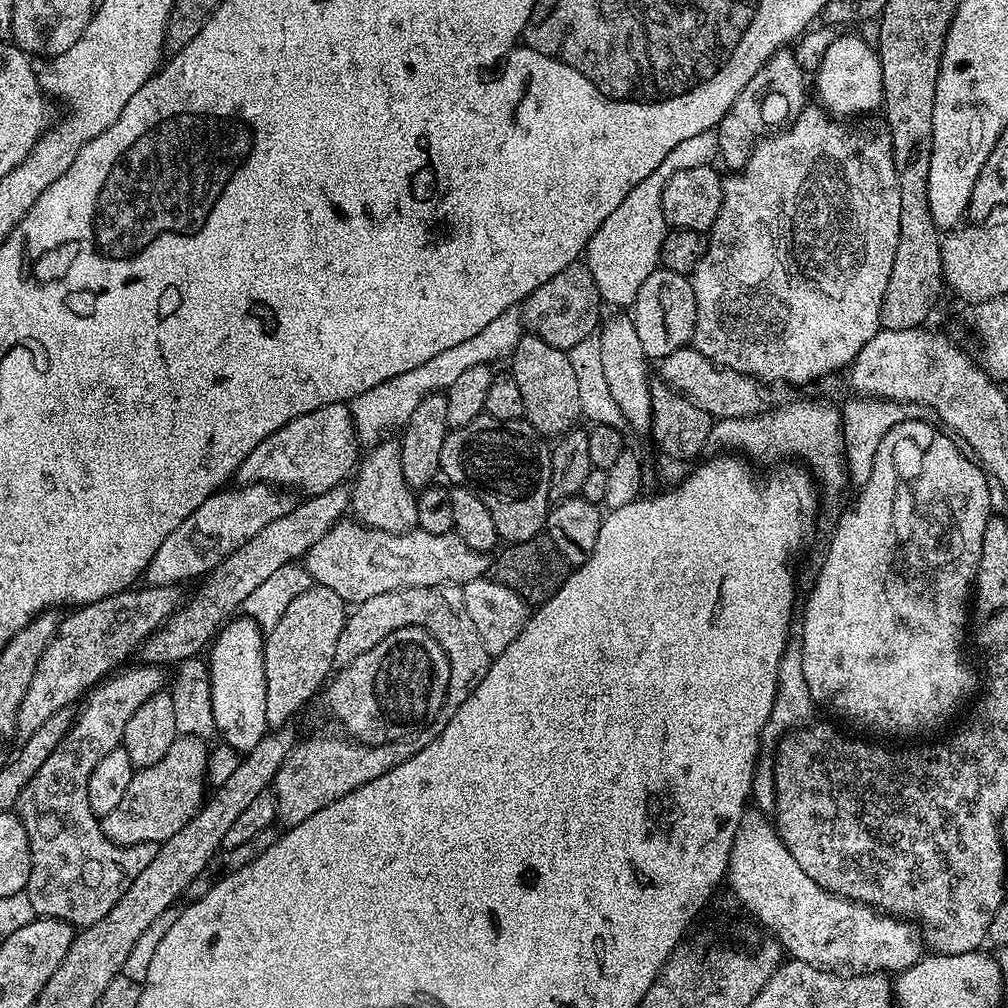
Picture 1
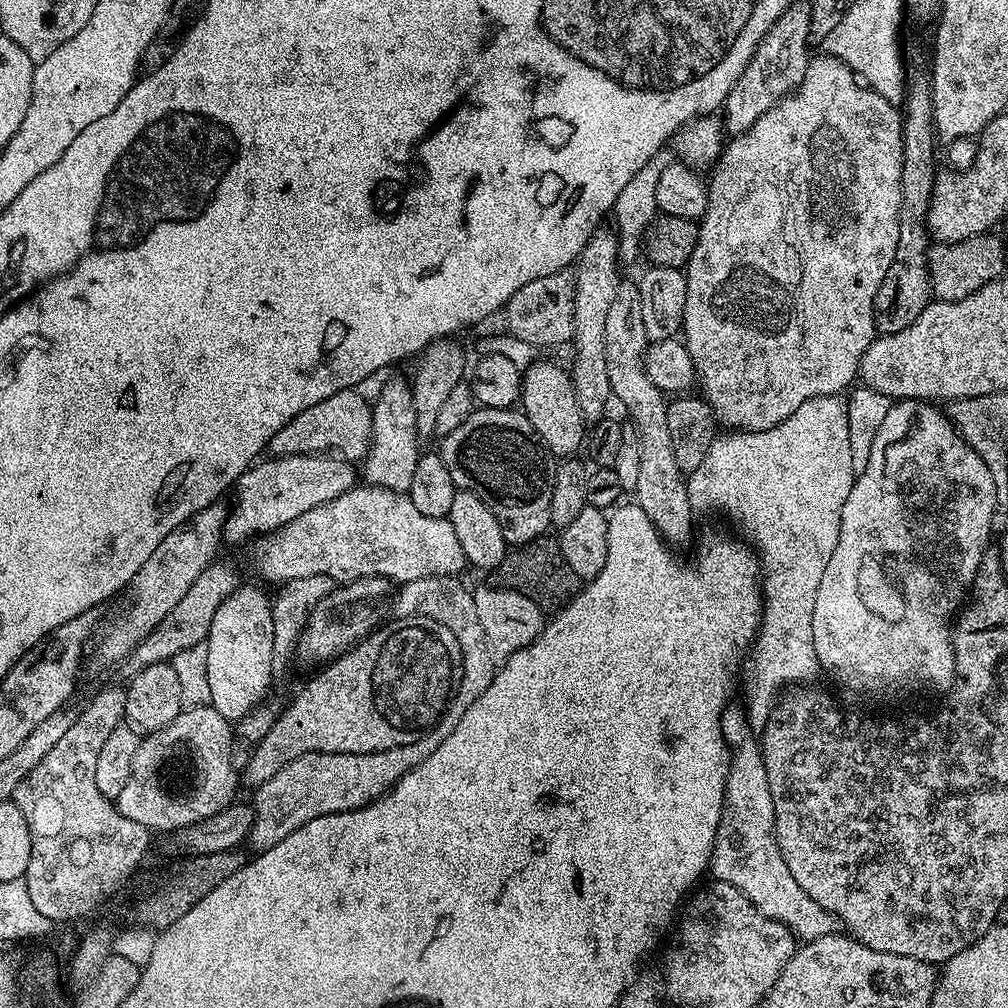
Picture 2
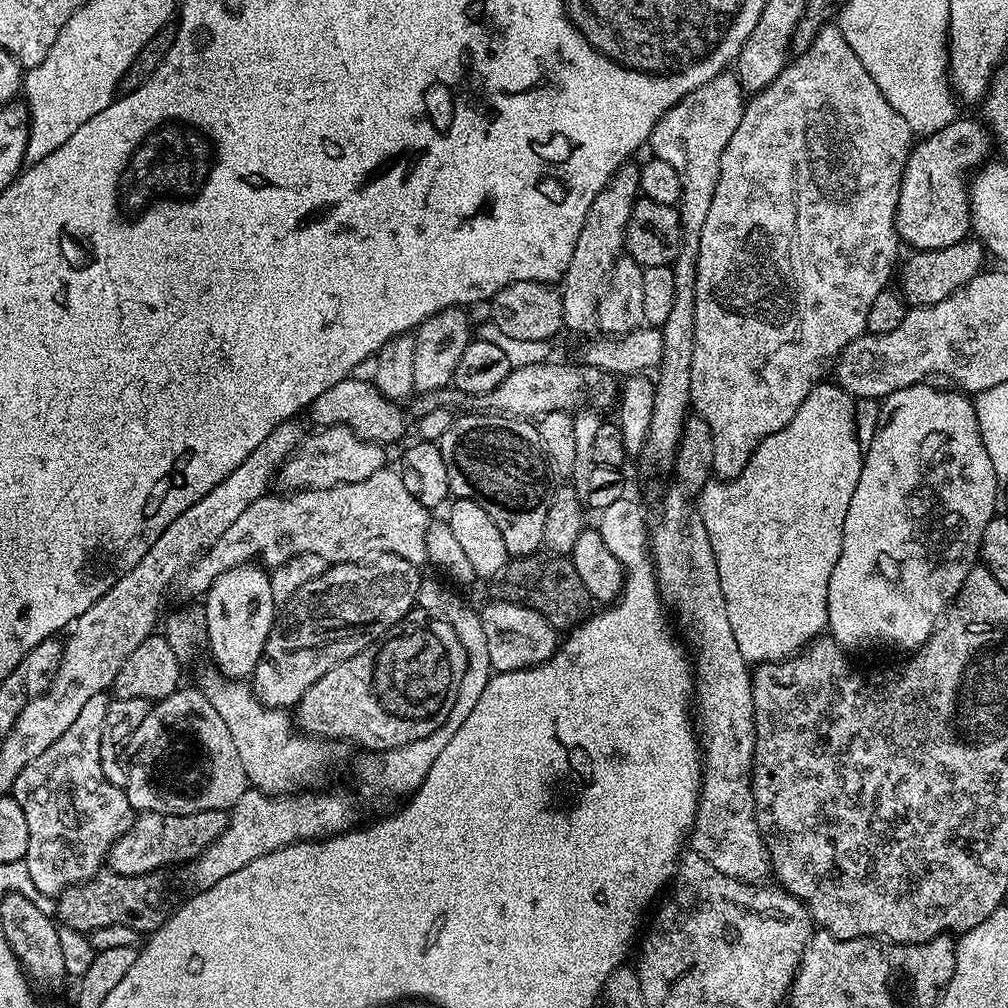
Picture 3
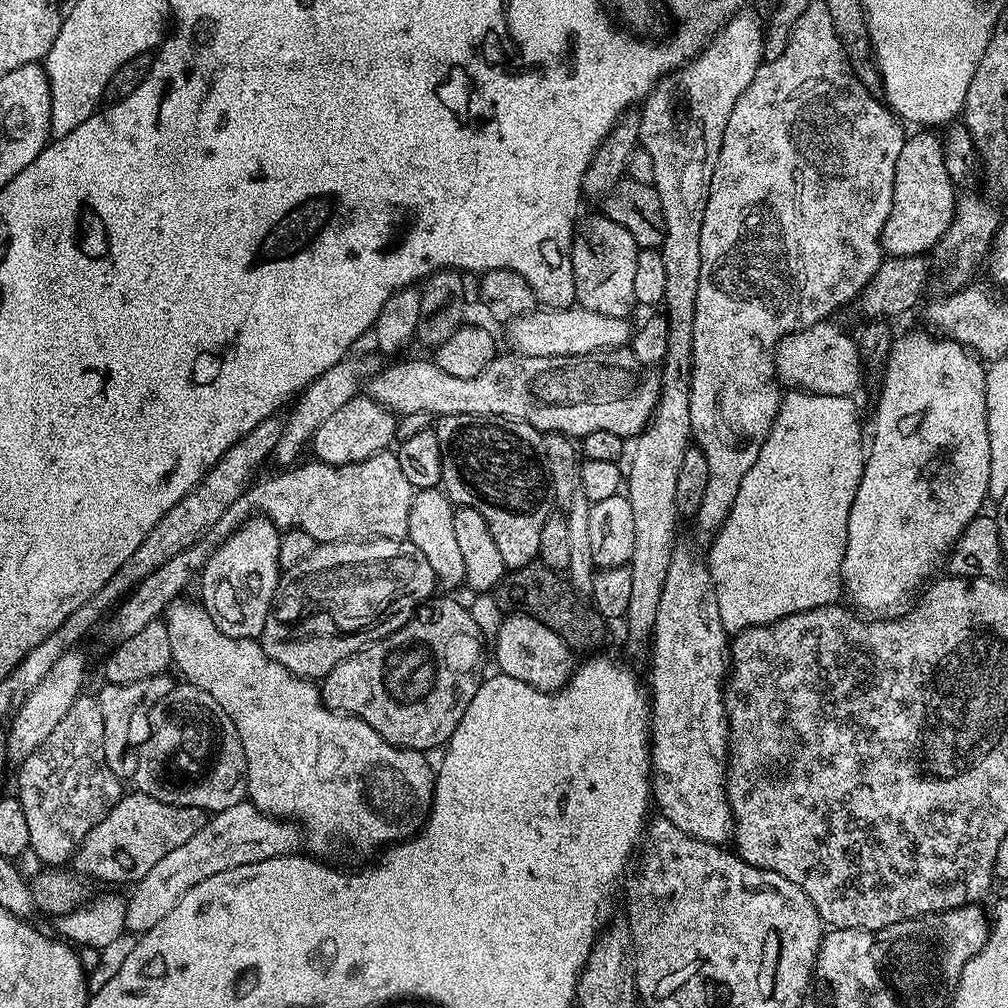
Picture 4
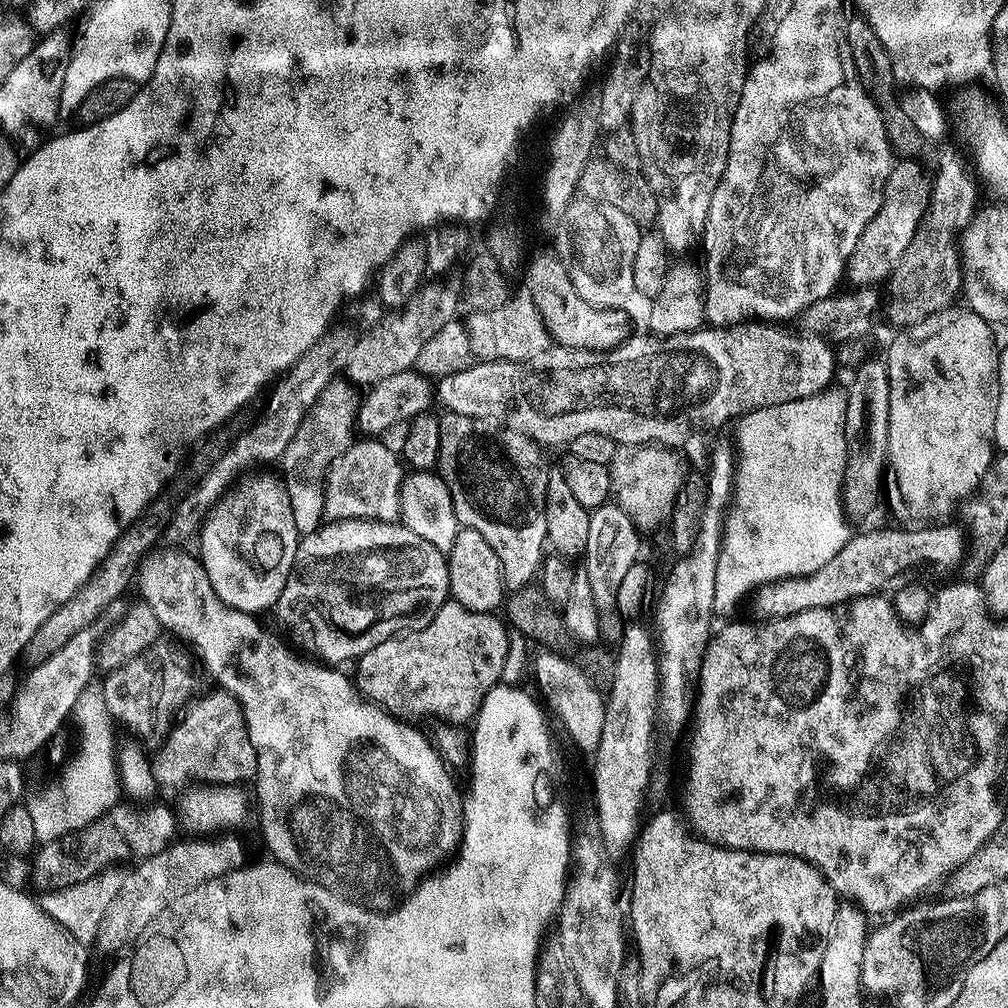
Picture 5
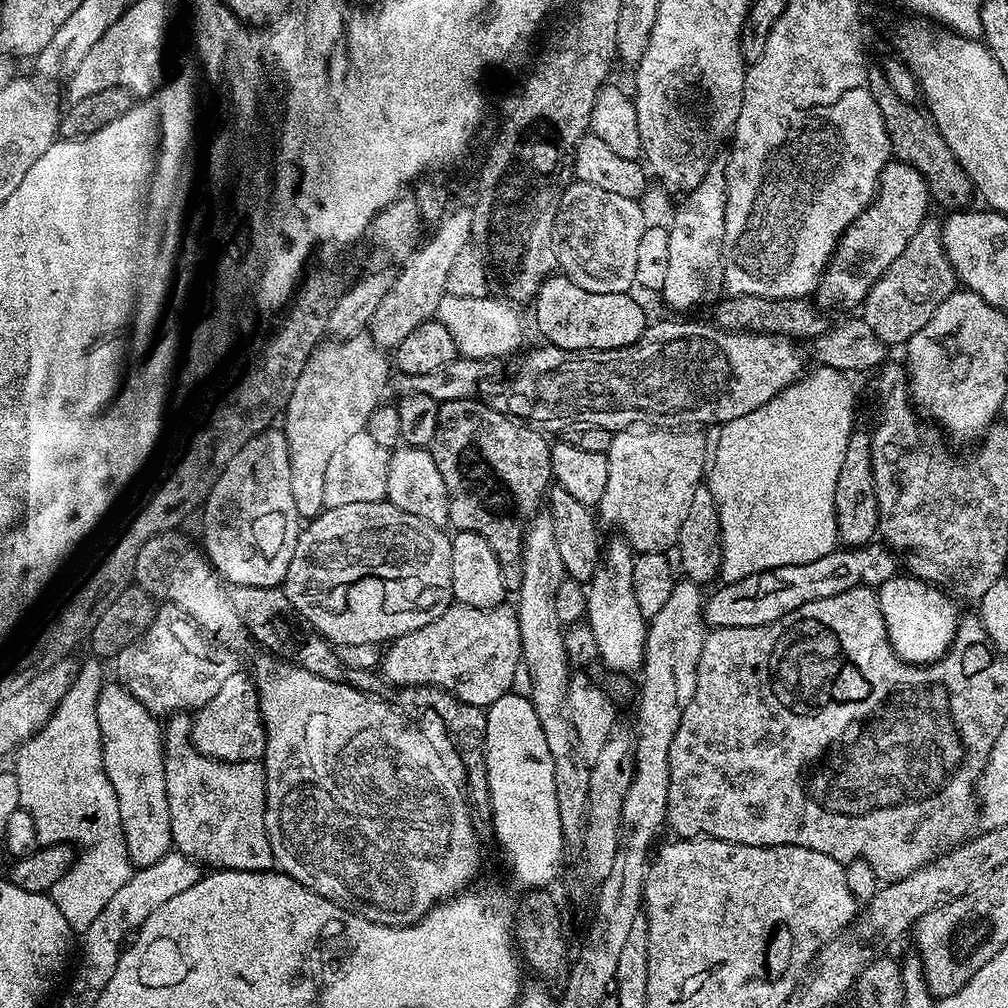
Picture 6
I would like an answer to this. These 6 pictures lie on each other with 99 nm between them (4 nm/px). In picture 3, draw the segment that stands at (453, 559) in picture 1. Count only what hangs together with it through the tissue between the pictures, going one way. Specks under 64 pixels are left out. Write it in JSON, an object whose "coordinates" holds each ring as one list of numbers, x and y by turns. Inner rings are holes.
{"coordinates":[[381,466,376,469,370,478,362,478,360,482,339,484,333,488,305,488,284,497,265,494,260,496,225,531,222,536,215,540,207,550,199,556,179,577,178,589,184,598,200,598,208,593,210,586,222,574,226,574,232,568,240,564,246,564,257,559,265,569,271,570,280,564,285,564,290,558,298,554,314,554,327,562,329,565,350,564,353,562,364,562,369,558,378,556,397,556,406,558,406,562,420,566,427,561,427,532,430,525,429,509,424,508,406,490,406,482,402,482,399,471]]}

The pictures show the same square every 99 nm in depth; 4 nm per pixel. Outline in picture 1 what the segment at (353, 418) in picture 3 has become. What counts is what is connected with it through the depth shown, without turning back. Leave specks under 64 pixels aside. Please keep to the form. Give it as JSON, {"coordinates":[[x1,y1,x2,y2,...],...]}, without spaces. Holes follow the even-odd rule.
{"coordinates":[[347,403,327,404,318,410,310,410,310,414,302,414,294,418,294,422,286,422,282,430,274,430,270,438,258,442,254,450,240,463,235,479,241,485,246,484,271,484,281,490,295,490,305,497,317,496,331,488,339,488,345,483,344,479,353,475,358,464,358,441,356,427,352,421,352,409]]}

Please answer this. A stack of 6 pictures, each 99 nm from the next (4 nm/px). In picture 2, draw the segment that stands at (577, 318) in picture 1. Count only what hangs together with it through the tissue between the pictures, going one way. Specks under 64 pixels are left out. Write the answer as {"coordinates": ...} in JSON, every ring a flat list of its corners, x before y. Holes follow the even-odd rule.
{"coordinates":[[565,270,526,282,502,309,508,323,507,335,532,343,539,350,552,348,555,344,567,345,574,330,575,276,575,271]]}

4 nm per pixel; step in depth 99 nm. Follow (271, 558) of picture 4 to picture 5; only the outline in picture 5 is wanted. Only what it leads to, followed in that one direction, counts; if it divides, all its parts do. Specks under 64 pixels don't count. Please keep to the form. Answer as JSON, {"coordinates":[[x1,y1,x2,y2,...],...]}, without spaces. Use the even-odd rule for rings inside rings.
{"coordinates":[[260,476,257,480,250,479,245,479,233,487,208,513,208,519,198,533,198,541,200,540,198,559,210,578,214,594,224,605,239,612,261,614,260,612,266,611,267,608,268,611,275,609,282,594,282,586,286,586,286,578,294,562,298,533,283,483,276,478,271,480,268,476]]}

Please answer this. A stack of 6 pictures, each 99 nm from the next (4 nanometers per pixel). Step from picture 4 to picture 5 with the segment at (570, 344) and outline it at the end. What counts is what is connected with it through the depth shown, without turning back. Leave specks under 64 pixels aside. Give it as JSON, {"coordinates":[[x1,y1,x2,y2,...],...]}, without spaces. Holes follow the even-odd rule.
{"coordinates":[[526,294,509,295,508,301,494,310,476,310,466,320,470,334,473,357,477,361,507,360,519,362,538,358,546,349,553,347,554,339,548,327,542,322,542,314,534,306,534,302]]}

